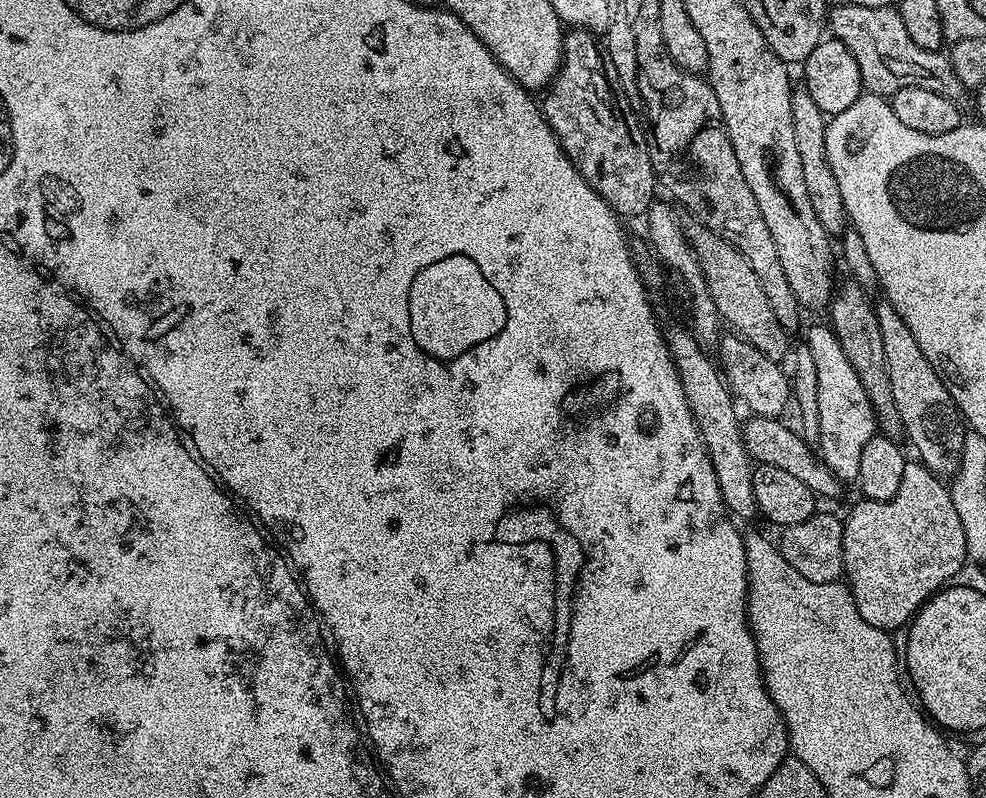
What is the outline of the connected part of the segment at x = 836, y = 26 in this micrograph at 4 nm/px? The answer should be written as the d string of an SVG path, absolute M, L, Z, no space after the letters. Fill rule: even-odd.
M844 2L827 13L826 28L850 50L850 54L854 54L864 88L873 96L891 98L903 88L934 90L934 94L957 102L966 96L966 89L958 82L958 74L954 74L951 59L943 51L922 50L922 46L917 46L910 39L906 26L902 26L902 18L895 7L871 8Z

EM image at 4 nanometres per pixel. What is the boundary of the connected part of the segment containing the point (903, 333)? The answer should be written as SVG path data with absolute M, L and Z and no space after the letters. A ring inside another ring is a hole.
M880 304L875 307L878 330L882 331L886 370L890 374L890 394L894 394L894 406L898 406L903 435L908 435L909 442L916 447L919 463L941 478L950 478L961 464L960 451L964 445L966 421L956 409L954 398L950 398L950 390L946 390L926 354L922 354L918 342L914 342L910 326L902 322L891 304Z

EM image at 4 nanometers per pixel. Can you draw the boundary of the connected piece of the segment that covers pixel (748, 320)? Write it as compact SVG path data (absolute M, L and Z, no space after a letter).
M685 219L682 227L684 237L688 239L692 252L698 258L706 290L721 321L725 325L728 323L732 327L729 329L746 342L750 342L750 346L754 346L770 359L779 361L780 355L789 351L790 336L782 330L782 326L778 326L778 318L774 318L774 310L770 310L770 302L762 290L762 282L758 282L758 274L754 274L750 262L746 262L746 258L742 258L742 254L734 246L730 246L730 242L714 234L699 220Z

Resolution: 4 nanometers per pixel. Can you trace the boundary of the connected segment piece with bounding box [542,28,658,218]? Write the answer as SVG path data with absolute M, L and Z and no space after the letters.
M572 28L564 38L564 56L551 84L543 93L542 111L560 148L580 171L582 178L621 218L643 217L654 203L652 195L658 192L656 171L650 162L650 150L644 137L641 117L632 109L625 85L620 79L617 61L608 55L601 37L587 28Z

